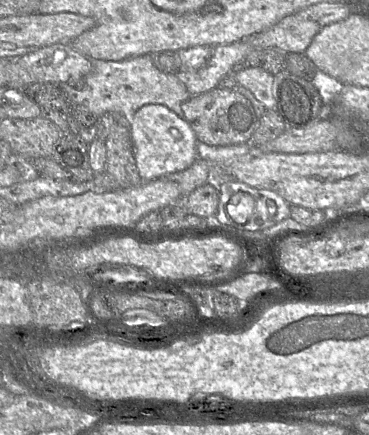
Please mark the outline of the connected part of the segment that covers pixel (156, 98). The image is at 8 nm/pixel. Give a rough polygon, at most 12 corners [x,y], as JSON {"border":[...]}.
{"border":[[152,55],[91,60],[91,71],[57,84],[100,117],[129,119],[147,104],[184,118],[180,72]]}

